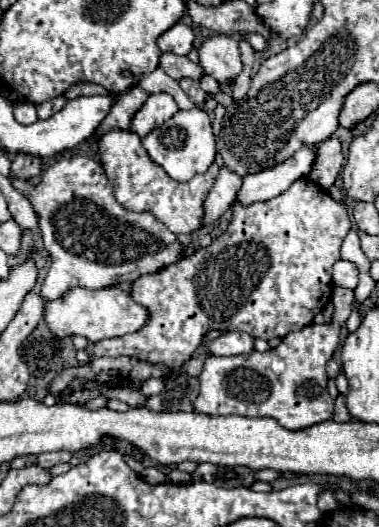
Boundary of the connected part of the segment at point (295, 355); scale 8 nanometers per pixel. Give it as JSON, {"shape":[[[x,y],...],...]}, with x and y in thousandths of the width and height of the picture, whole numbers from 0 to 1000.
{"shape":[[[881,546],[876,558],[881,600],[865,615],[818,615],[786,630],[765,630],[728,660],[707,668],[633,672],[633,676],[549,676],[522,713],[528,744],[507,763],[512,782],[549,789],[660,789],[723,793],[760,816],[802,816],[876,793],[881,763],[865,748],[860,687],[892,660],[897,622],[934,584],[934,554],[918,546]]]}

